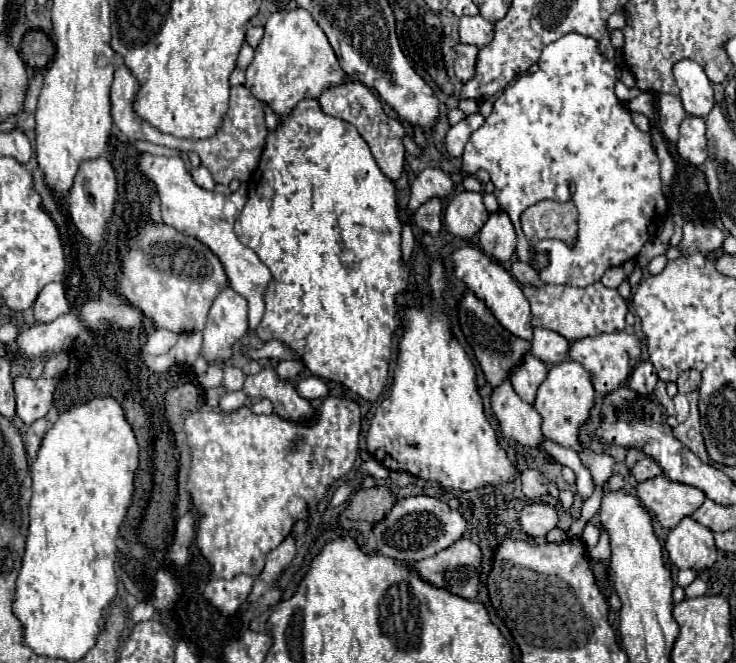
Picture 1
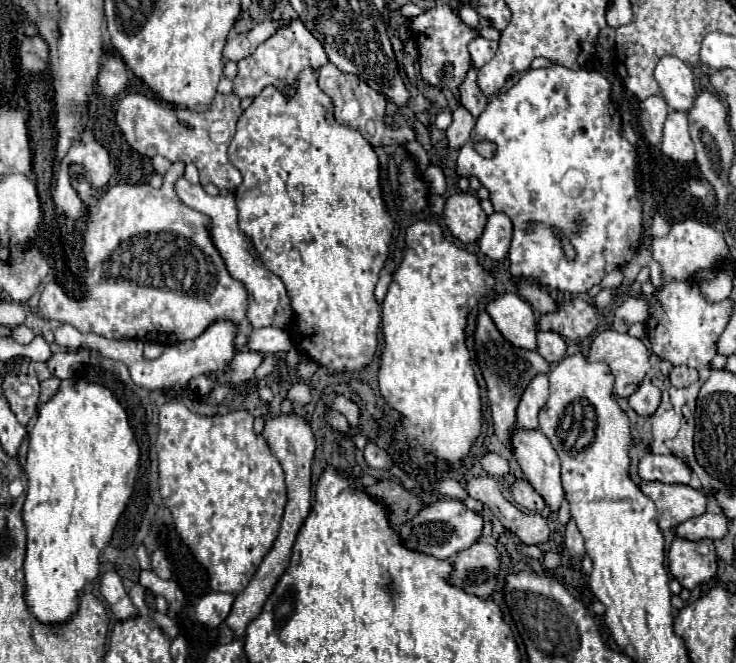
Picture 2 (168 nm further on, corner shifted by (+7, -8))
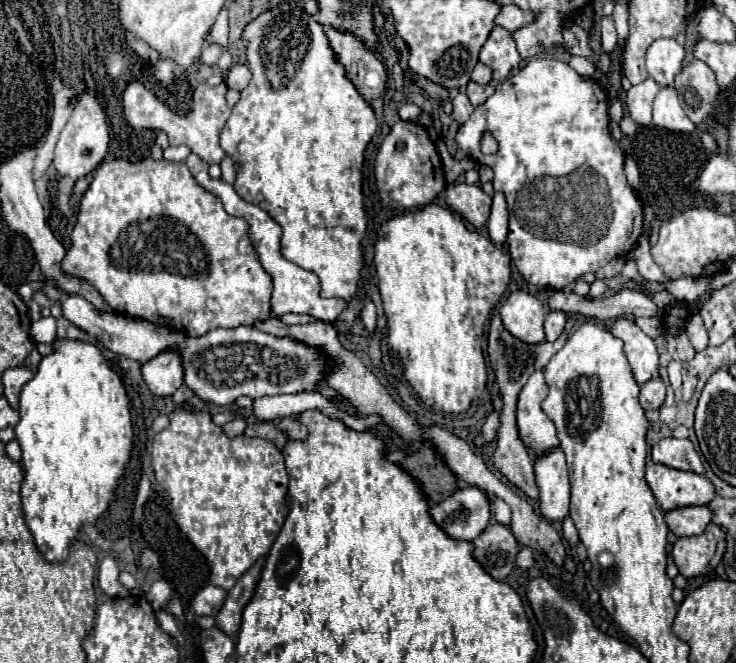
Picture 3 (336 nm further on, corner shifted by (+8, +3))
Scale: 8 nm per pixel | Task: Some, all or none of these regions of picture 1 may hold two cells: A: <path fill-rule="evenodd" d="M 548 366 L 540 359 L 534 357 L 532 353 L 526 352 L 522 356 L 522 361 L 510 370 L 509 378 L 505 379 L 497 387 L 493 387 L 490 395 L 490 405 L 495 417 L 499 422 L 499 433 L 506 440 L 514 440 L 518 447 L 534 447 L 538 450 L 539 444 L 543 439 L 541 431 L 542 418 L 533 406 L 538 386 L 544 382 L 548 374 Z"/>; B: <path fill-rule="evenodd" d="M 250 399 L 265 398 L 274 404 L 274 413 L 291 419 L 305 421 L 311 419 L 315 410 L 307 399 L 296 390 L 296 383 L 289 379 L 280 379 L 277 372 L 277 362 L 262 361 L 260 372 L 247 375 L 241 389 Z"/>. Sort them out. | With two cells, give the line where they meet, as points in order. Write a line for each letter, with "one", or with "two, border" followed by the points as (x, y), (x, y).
A: two, border (509, 377), (513, 390), (523, 400), (532, 404)
B: one

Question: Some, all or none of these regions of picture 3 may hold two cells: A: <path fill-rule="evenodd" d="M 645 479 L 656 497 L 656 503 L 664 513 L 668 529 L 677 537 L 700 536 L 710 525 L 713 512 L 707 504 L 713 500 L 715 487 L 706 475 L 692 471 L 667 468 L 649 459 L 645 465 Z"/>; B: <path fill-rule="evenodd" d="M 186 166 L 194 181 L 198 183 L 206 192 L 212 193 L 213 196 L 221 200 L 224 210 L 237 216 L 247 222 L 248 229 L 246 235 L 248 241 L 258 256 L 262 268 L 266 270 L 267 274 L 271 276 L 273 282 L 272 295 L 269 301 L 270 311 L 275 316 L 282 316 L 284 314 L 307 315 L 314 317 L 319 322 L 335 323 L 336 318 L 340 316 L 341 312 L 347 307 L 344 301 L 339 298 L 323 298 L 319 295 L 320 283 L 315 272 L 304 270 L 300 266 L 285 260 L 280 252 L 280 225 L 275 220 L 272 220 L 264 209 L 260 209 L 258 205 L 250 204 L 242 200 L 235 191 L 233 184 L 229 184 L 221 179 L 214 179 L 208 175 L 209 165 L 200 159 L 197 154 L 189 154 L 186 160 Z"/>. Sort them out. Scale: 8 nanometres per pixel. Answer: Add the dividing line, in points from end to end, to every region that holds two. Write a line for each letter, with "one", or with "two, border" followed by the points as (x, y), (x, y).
A: two, border (706, 505), (686, 505), (670, 509), (664, 513)
B: one

